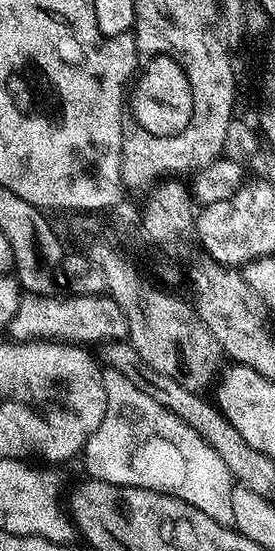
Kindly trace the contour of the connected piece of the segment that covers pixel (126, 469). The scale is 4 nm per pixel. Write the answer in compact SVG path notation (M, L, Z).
M110 366L103 371L104 394L106 409L100 426L88 438L80 460L86 463L87 477L103 480L109 484L119 484L125 488L147 488L153 492L163 492L166 496L175 496L177 500L188 502L196 510L204 510L208 518L217 524L233 525L232 490L236 487L234 475L224 466L224 458L192 430L175 412L169 412L156 398L148 398L144 390L136 386L124 374Z

